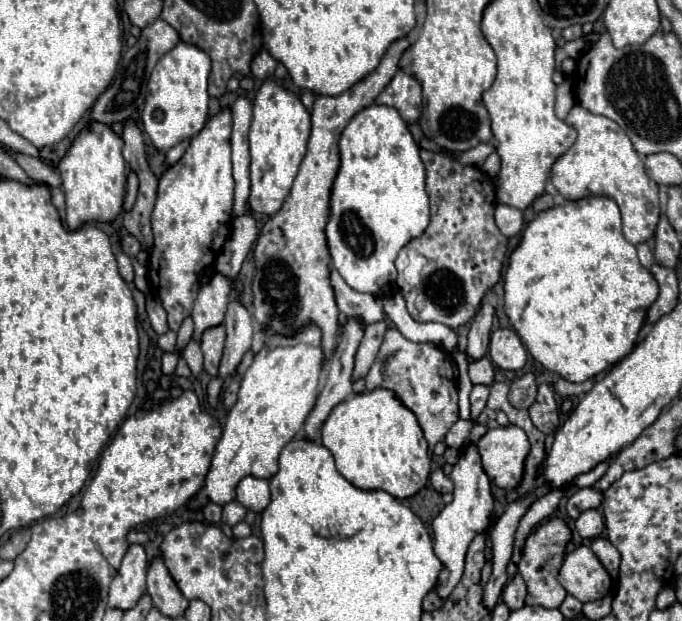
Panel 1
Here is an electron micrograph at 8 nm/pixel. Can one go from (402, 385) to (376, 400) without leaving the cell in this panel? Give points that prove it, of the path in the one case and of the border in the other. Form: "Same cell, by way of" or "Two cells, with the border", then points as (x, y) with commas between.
Two cells, with the border (366, 391), (376, 390), (376, 388), (391, 390), (395, 397), (408, 410), (411, 410), (412, 414), (416, 415), (424, 436)

